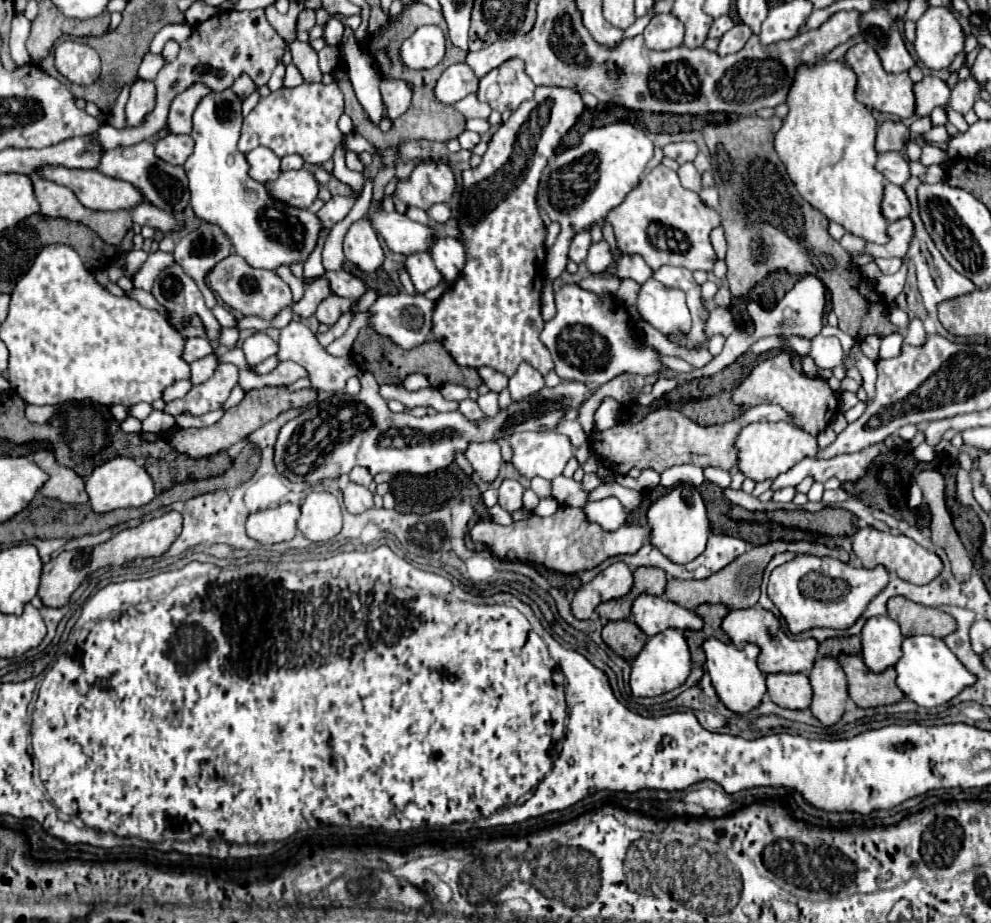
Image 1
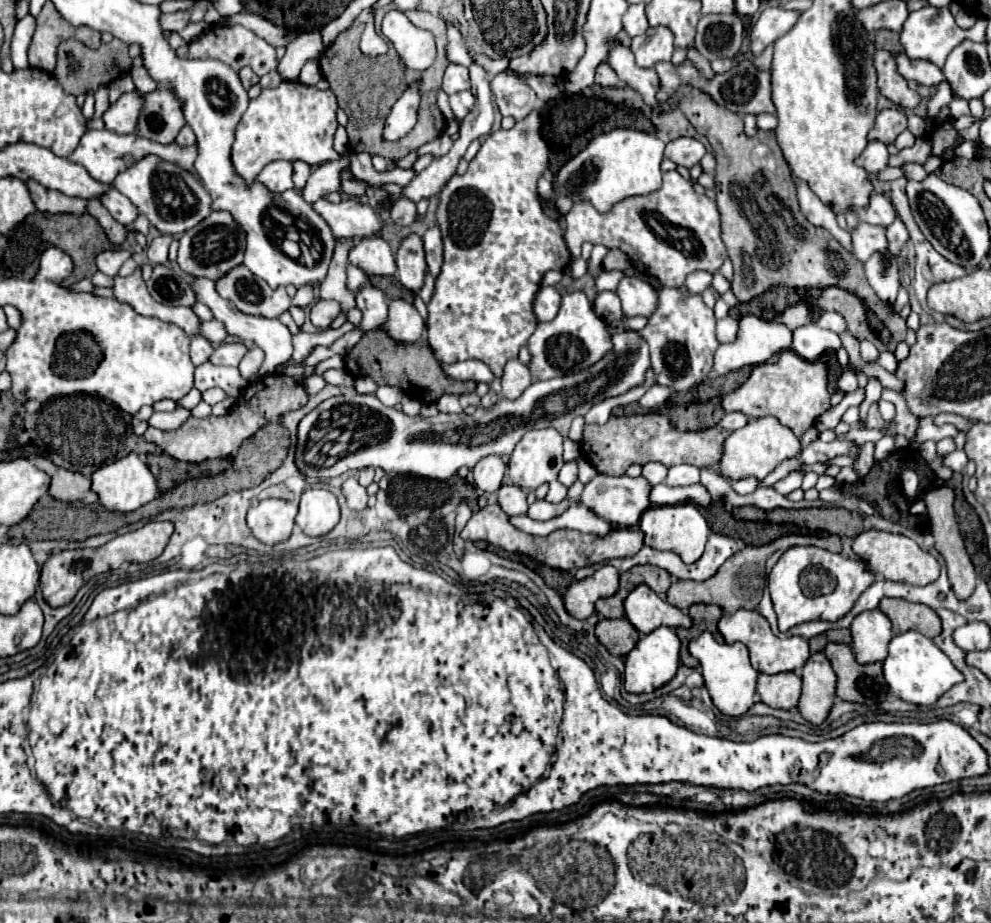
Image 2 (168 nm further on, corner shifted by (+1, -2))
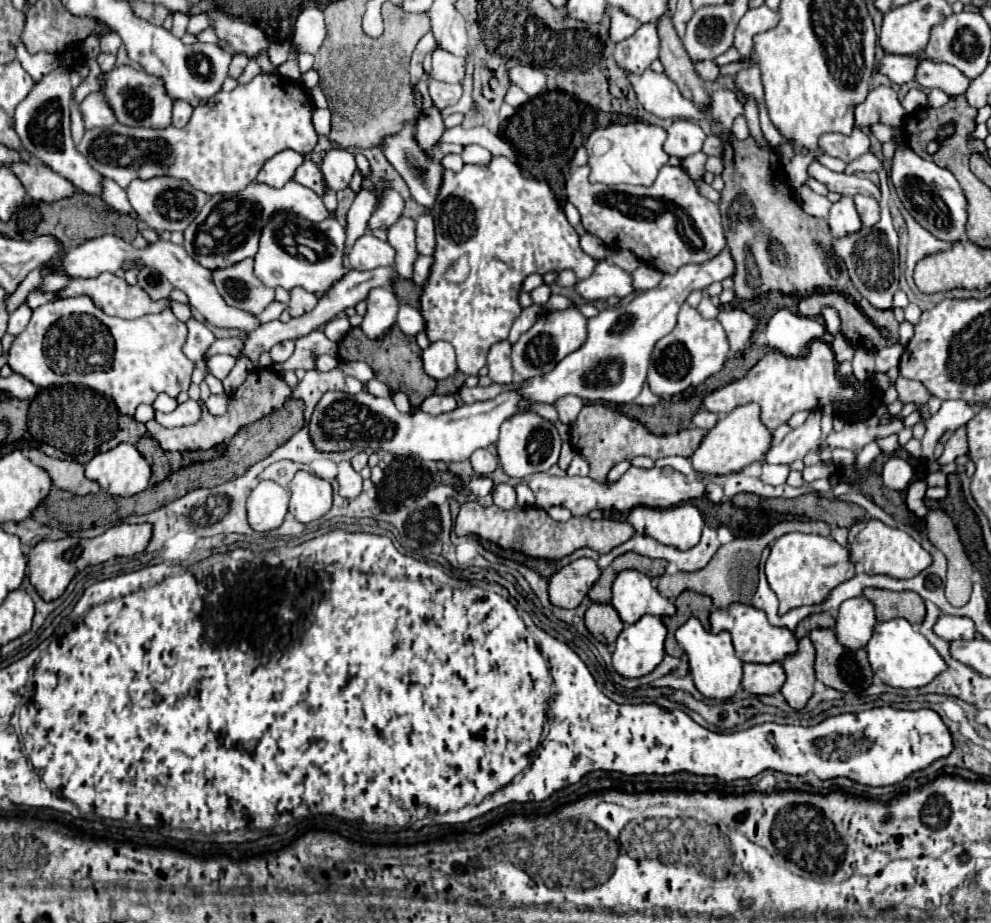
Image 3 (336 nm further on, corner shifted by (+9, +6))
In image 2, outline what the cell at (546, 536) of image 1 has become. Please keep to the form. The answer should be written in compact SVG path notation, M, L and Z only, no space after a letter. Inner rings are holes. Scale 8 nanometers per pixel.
M498 504L486 506L486 508L478 510L476 514L472 514L468 524L460 532L460 536L464 540L472 540L472 542L482 540L482 542L494 544L506 552L526 554L526 556L530 556L538 562L544 562L556 570L574 570L574 568L598 564L598 562L612 560L612 558L634 556L642 548L642 540L644 540L644 534L640 530L628 530L628 528L616 528L606 536L582 534L578 530L556 530L548 536L532 536L532 534L526 534L526 532L510 526L510 518L502 512L502 508Z

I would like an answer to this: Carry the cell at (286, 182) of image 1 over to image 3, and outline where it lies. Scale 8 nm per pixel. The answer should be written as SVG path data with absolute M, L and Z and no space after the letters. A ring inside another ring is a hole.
M332 148L320 162L324 186L328 186L334 192L344 190L350 184L354 170L356 170L354 154L350 154L344 148Z

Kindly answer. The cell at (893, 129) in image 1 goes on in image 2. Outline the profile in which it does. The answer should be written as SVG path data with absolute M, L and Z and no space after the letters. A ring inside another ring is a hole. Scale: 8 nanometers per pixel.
M900 108L880 110L874 122L874 128L868 132L868 140L880 140L884 144L892 144L900 132L906 130L906 114Z

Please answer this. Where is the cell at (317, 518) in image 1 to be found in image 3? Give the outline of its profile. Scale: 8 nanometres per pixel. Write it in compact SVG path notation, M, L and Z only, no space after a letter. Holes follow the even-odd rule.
M298 472L290 482L290 514L302 524L322 518L332 508L332 486L308 472Z

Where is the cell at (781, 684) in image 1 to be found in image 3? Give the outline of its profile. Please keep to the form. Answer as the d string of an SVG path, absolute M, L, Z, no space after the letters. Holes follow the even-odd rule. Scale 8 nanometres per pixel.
M780 662L772 664L744 664L742 688L750 694L776 694L786 682L786 674Z

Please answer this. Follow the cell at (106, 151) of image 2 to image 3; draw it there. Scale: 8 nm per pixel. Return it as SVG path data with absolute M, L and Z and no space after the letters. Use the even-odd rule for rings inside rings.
M258 74L252 82L240 84L232 92L220 92L206 106L198 106L190 122L182 130L174 126L168 126L164 130L132 128L116 122L110 128L86 130L84 138L76 144L76 150L88 158L94 170L114 180L122 188L126 188L134 178L152 178L158 174L166 174L182 178L210 196L216 192L240 192L256 180L256 174L262 168L262 164L274 154L282 150L294 150L306 156L316 148L318 134L312 126L312 112L314 104L310 102L310 96L302 88L302 84L290 78L282 78L278 74Z

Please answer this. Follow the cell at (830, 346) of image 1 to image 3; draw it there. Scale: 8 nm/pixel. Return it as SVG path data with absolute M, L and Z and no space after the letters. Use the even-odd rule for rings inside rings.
M778 310L768 326L766 340L770 348L780 350L786 356L804 356L812 340L822 338L826 328L816 318L806 318L800 314L792 314L790 310Z

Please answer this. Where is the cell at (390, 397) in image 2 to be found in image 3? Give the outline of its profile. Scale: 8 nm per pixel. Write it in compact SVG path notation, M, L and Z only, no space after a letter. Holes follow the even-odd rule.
M346 362L346 364L342 364L340 368L342 368L344 374L354 376L354 378L358 378L358 380L364 382L364 384L374 378L374 372L372 372L372 368L370 368L366 362Z

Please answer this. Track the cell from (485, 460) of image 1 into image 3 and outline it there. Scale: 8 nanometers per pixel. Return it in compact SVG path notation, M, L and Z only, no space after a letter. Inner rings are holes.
M476 450L476 452L470 456L470 464L472 464L472 470L474 470L478 476L486 476L486 474L494 472L494 468L498 466L498 460L496 460L496 456L492 456L488 450Z

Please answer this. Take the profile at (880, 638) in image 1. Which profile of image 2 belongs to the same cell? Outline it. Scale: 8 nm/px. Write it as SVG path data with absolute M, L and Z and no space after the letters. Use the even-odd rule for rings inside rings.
M880 610L858 614L850 626L850 632L856 662L872 664L886 658L888 642L892 640L892 626Z

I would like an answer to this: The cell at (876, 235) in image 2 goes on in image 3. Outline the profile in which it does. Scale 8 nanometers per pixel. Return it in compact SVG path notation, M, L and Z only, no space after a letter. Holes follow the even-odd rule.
M842 196L836 204L832 204L828 224L830 224L834 238L844 238L844 236L850 236L862 230L862 220L850 196Z

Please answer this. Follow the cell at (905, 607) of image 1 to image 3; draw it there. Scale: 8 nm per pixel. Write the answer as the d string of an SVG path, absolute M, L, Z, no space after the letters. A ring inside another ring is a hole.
M866 588L864 596L874 604L878 622L886 622L892 618L906 618L910 624L920 626L926 618L924 600L914 592L892 592L892 590Z

